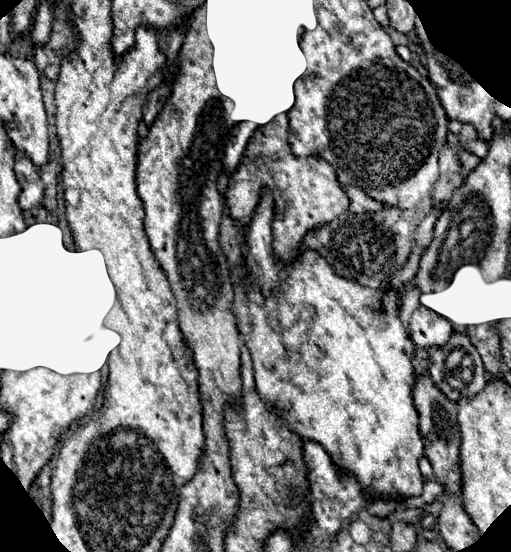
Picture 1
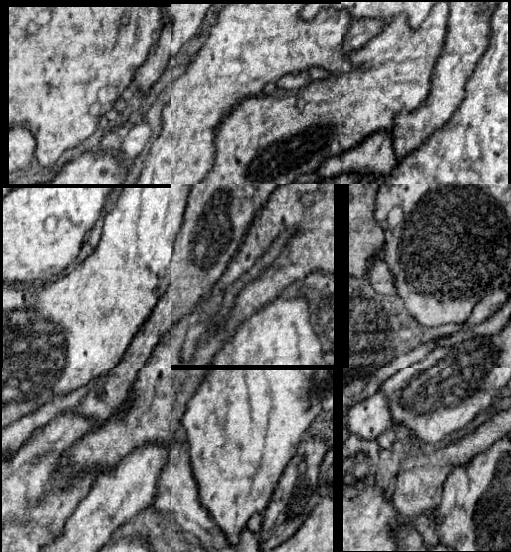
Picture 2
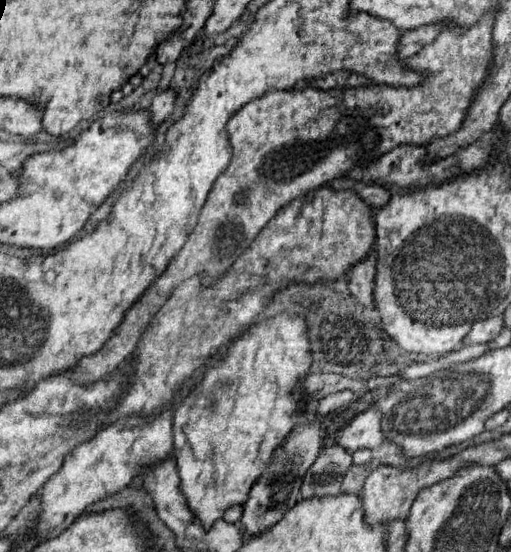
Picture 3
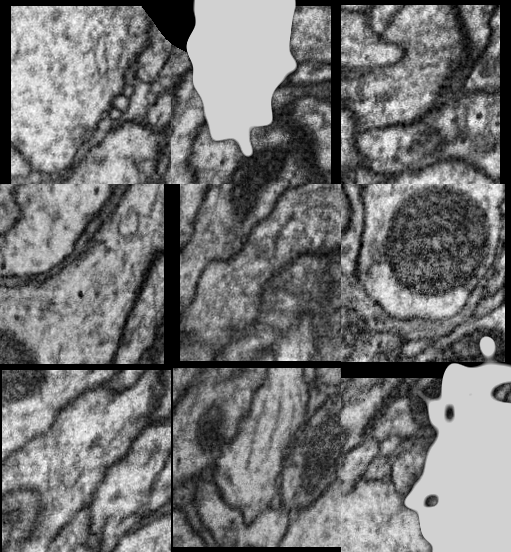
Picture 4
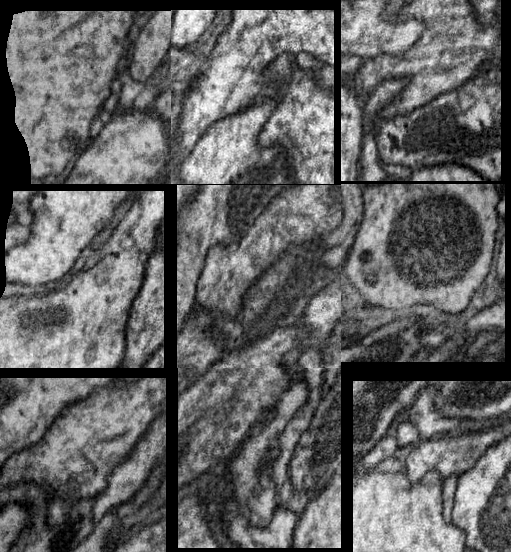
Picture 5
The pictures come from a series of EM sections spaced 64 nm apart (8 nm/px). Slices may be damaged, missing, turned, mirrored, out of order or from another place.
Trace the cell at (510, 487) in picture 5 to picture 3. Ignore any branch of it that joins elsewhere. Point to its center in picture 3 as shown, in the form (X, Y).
(454, 527)

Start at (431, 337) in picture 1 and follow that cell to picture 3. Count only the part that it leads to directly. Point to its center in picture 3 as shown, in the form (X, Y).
(365, 432)

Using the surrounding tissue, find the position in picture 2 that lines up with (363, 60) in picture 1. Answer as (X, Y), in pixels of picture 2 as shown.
(473, 183)

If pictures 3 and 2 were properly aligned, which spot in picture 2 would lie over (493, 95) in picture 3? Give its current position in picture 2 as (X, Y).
(461, 66)

